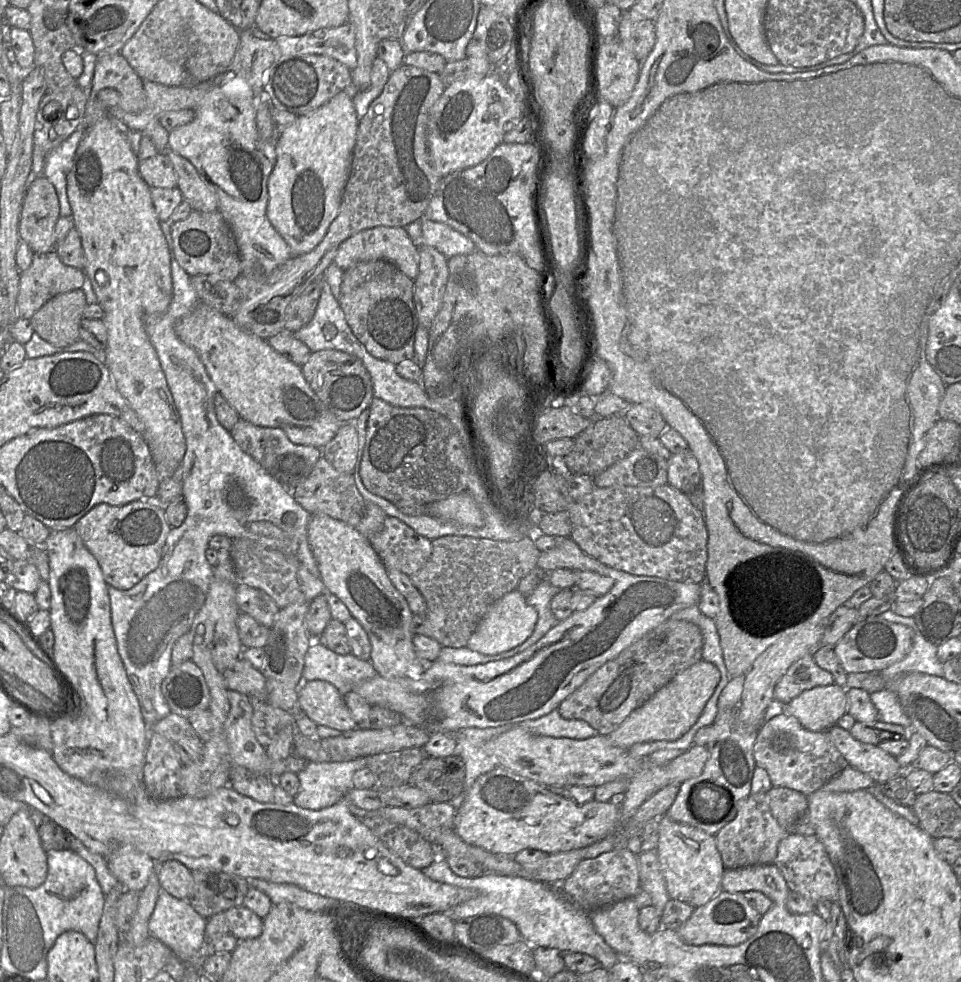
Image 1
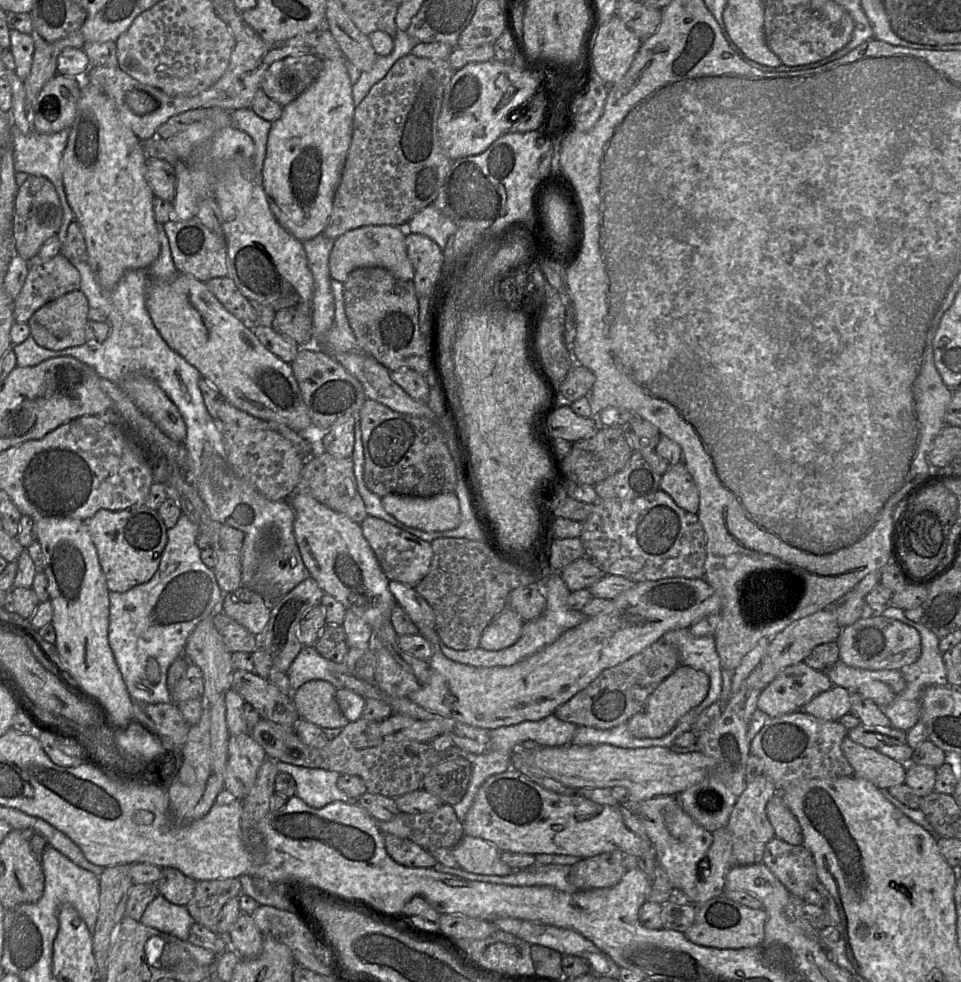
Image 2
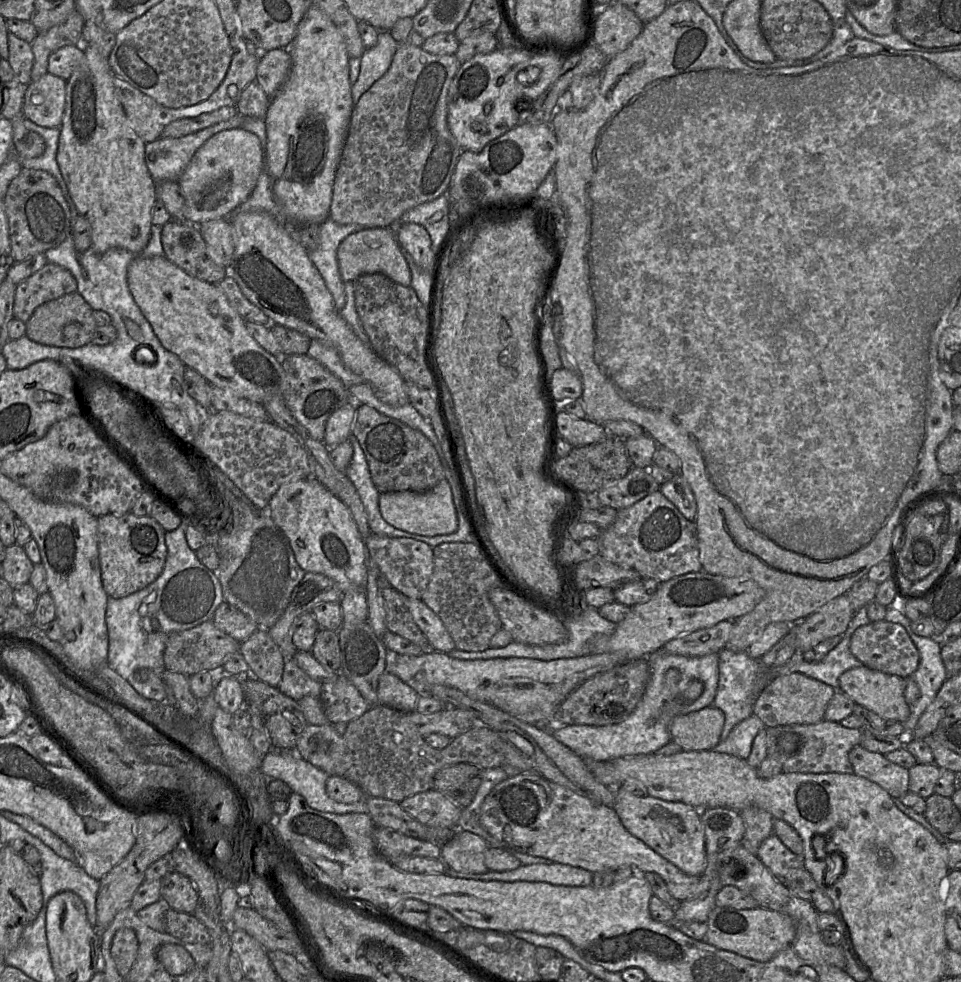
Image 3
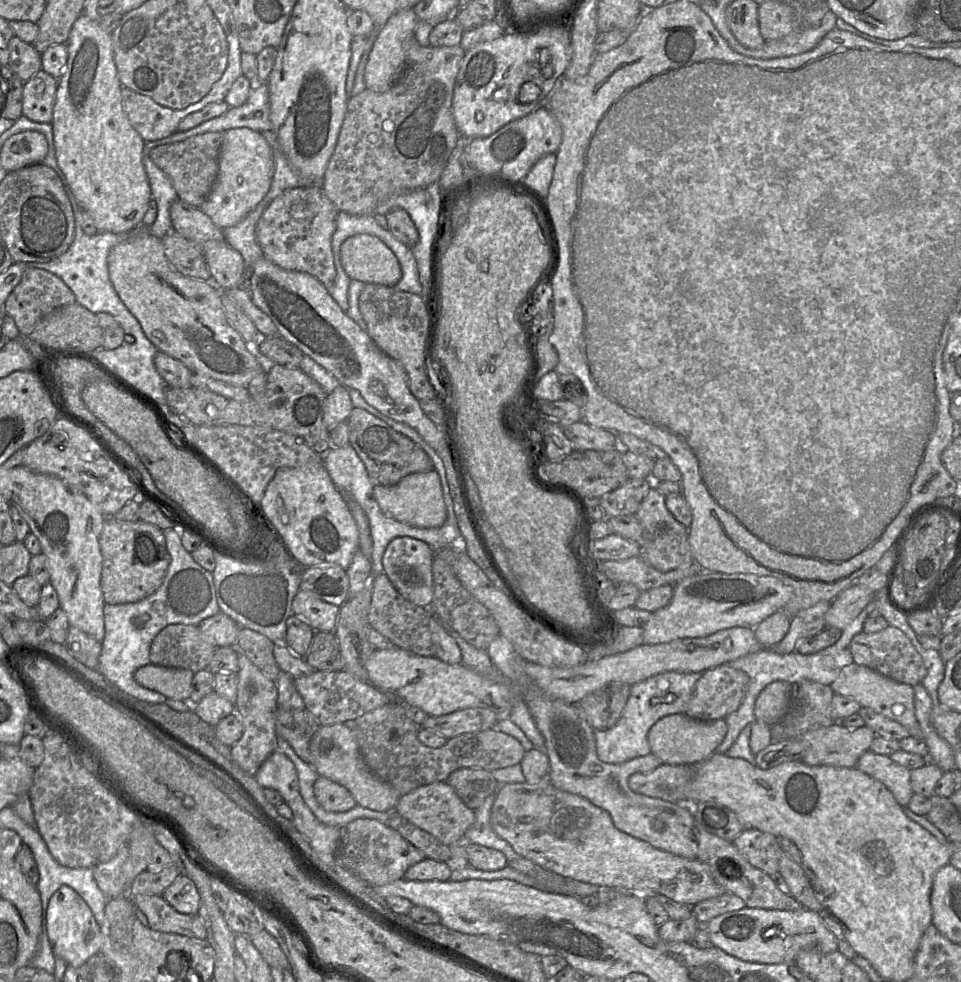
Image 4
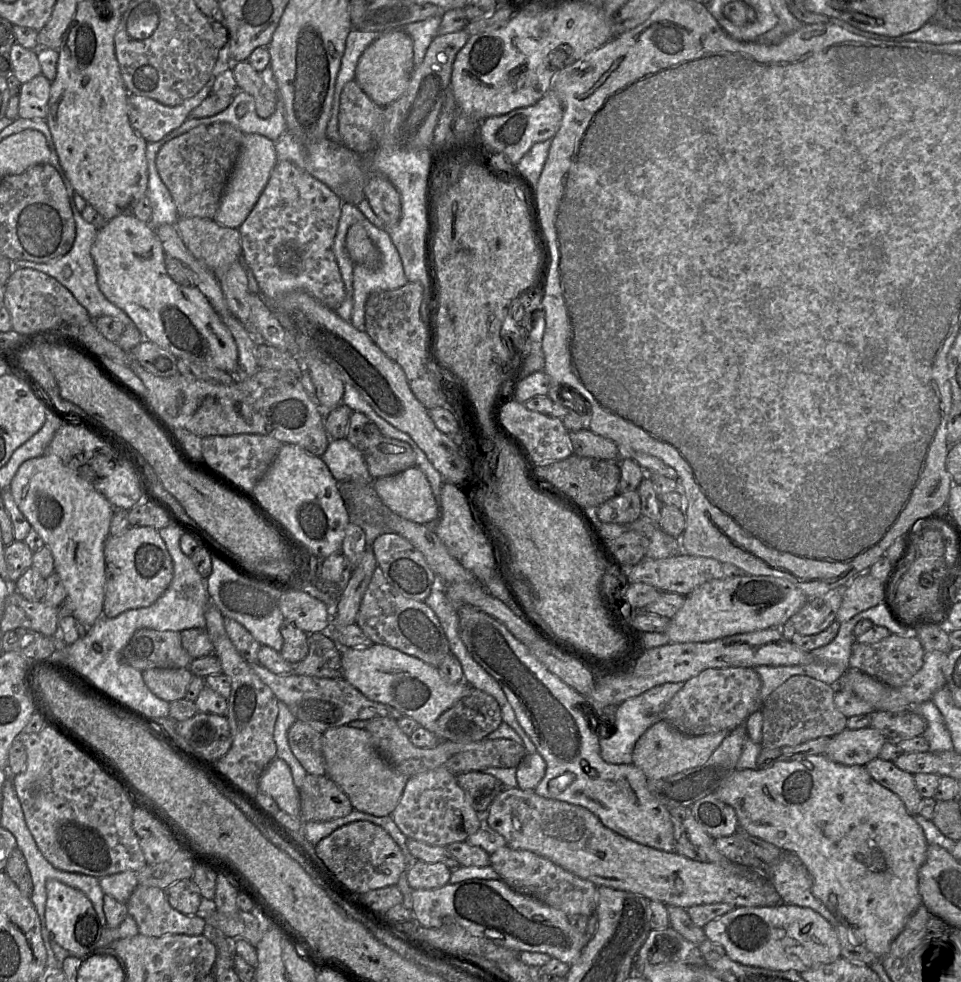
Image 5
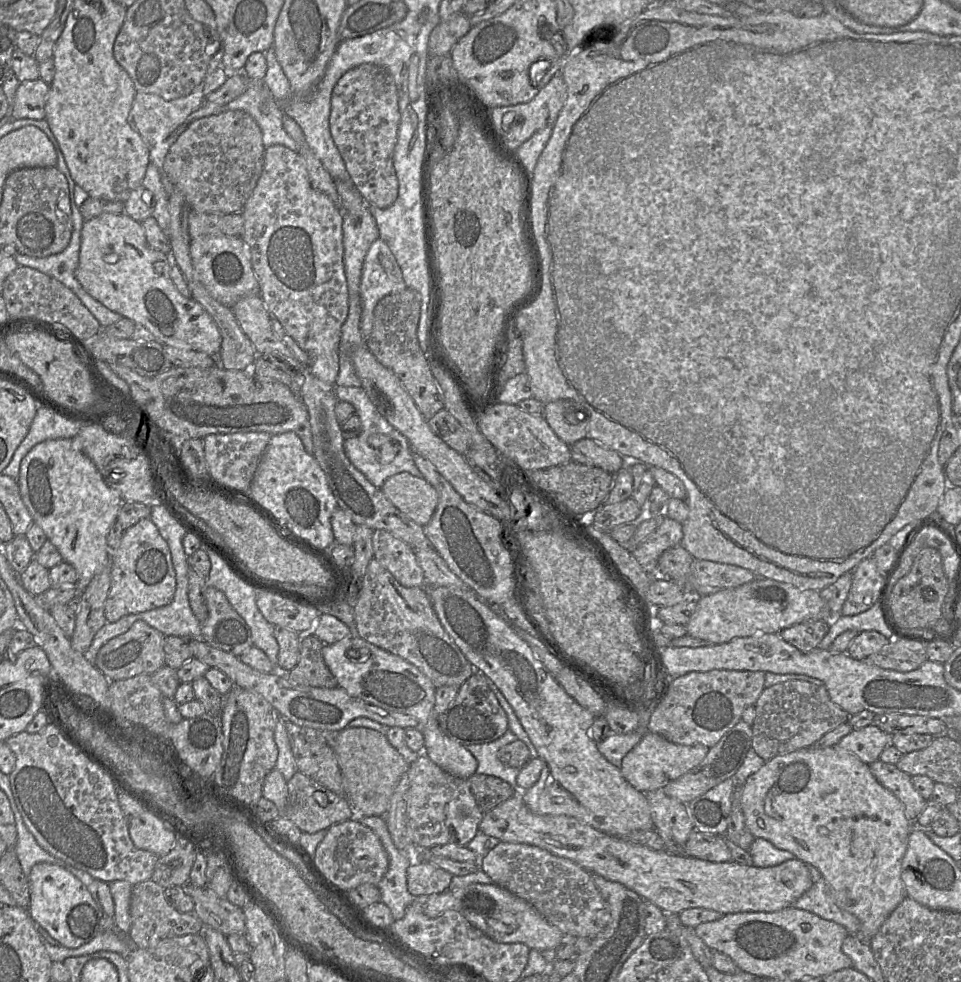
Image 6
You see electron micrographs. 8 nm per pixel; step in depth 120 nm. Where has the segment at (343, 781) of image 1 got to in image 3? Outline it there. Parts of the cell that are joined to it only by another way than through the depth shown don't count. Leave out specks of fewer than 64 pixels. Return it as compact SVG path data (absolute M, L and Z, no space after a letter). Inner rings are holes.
M272 748L263 757L260 771L268 780L278 779L285 782L291 788L292 792L303 796L307 804L314 810L334 814L369 814L369 809L364 799L352 804L339 803L331 799L326 792L326 781L330 775L302 758L294 757L290 752Z

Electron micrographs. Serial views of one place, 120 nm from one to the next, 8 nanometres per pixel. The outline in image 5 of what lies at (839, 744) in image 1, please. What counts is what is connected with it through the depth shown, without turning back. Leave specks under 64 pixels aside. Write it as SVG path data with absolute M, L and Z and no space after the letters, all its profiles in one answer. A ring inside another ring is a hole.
M879 757L868 762L865 768L876 782L903 801L910 815L918 814L922 797L916 788L914 775L899 769L892 761Z

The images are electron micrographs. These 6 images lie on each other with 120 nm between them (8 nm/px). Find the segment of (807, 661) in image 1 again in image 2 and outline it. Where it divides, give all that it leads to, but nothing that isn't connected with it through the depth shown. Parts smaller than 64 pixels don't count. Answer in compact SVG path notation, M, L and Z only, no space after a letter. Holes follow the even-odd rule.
M804 662L783 669L760 693L757 708L770 718L801 710L815 696L833 687L828 676Z

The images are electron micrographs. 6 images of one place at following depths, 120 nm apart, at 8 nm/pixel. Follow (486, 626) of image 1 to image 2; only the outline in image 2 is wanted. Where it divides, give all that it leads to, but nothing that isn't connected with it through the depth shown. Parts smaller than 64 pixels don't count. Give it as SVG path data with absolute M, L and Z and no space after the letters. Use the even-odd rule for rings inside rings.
M506 606L484 629L479 648L498 651L515 644L522 635L524 621Z

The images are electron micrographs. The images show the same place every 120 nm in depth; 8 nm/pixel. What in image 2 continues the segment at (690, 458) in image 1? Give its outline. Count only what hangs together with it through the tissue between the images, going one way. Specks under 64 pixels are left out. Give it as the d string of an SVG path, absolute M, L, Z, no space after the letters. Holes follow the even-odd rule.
M683 461L669 466L661 477L660 489L670 495L683 510L698 513L698 488Z

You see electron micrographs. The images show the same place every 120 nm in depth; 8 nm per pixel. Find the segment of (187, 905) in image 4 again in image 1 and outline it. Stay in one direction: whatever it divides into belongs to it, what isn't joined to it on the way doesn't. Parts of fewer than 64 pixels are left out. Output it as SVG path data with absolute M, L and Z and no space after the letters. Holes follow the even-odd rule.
M168 860L157 865L157 877L161 890L178 899L188 899L192 887L191 870L177 860Z

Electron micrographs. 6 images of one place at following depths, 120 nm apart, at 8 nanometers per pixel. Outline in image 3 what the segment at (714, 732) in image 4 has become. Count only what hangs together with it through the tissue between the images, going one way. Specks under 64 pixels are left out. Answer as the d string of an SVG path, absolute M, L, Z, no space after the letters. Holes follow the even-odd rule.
M714 705L679 715L669 724L671 740L683 751L710 751L720 742L724 723L724 713Z

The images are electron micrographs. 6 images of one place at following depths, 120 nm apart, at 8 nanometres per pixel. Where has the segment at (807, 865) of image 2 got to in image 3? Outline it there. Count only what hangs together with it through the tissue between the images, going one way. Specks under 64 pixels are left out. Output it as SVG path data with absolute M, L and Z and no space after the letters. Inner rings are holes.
M774 833L762 842L757 856L769 871L784 883L792 872L804 867L803 856L789 850Z

